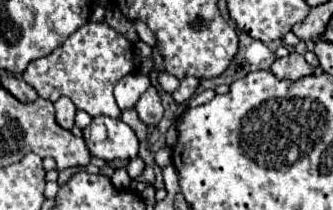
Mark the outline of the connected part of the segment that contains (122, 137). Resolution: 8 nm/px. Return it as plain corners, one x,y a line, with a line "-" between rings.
97,116
97,118
93,118
93,124
105,126
107,136
101,142
93,142
89,138
89,128
83,130
83,140
85,140
91,156
101,158
101,160
115,160
115,158
125,160
125,158
137,156
137,150
139,150
137,136
125,122
121,122
119,118
113,120
107,116

